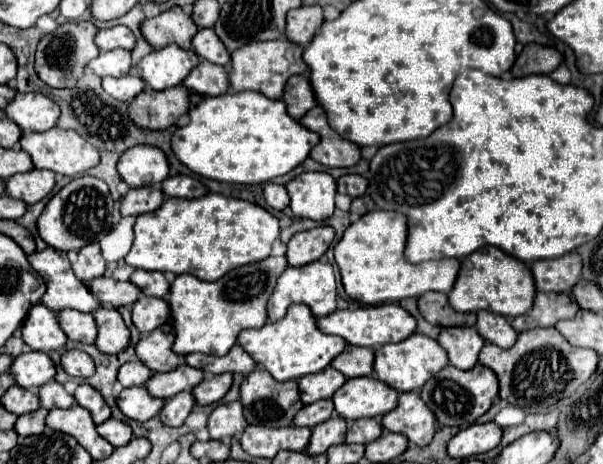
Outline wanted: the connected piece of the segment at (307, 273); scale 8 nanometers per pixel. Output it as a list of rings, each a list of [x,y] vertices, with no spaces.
[[[314,261],[304,267],[286,267],[284,275],[278,277],[276,289],[272,293],[272,299],[268,301],[268,319],[278,321],[286,315],[286,309],[292,303],[304,303],[310,307],[314,317],[326,317],[332,311],[336,311],[336,281],[334,271],[328,261]]]

